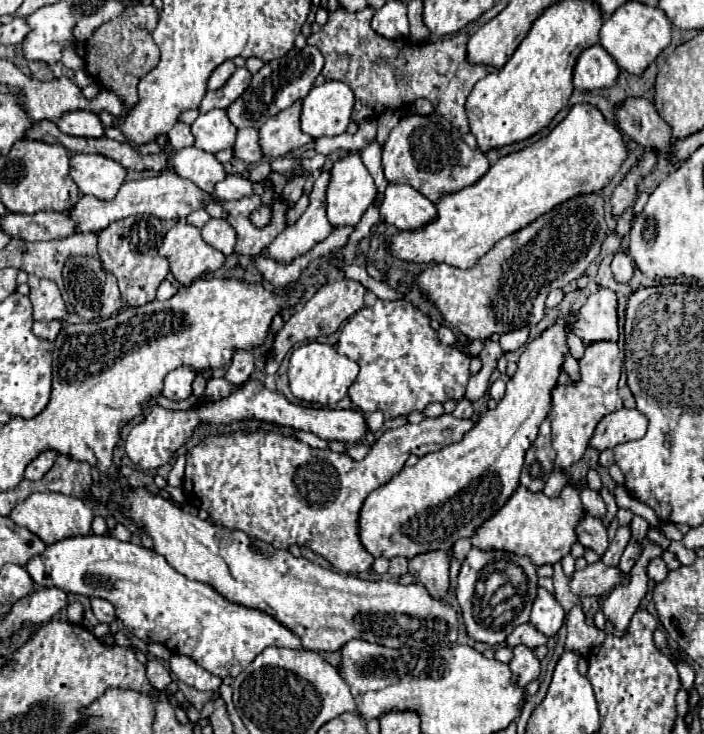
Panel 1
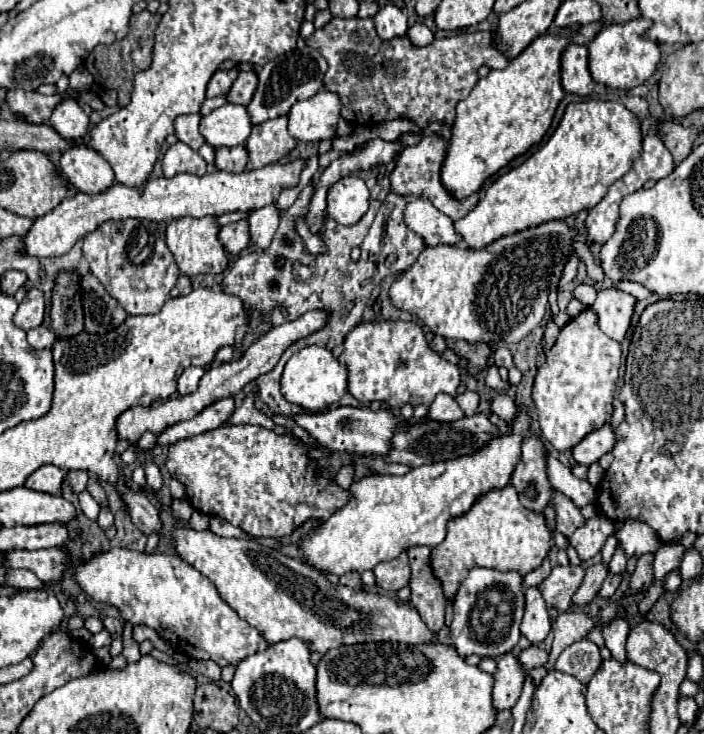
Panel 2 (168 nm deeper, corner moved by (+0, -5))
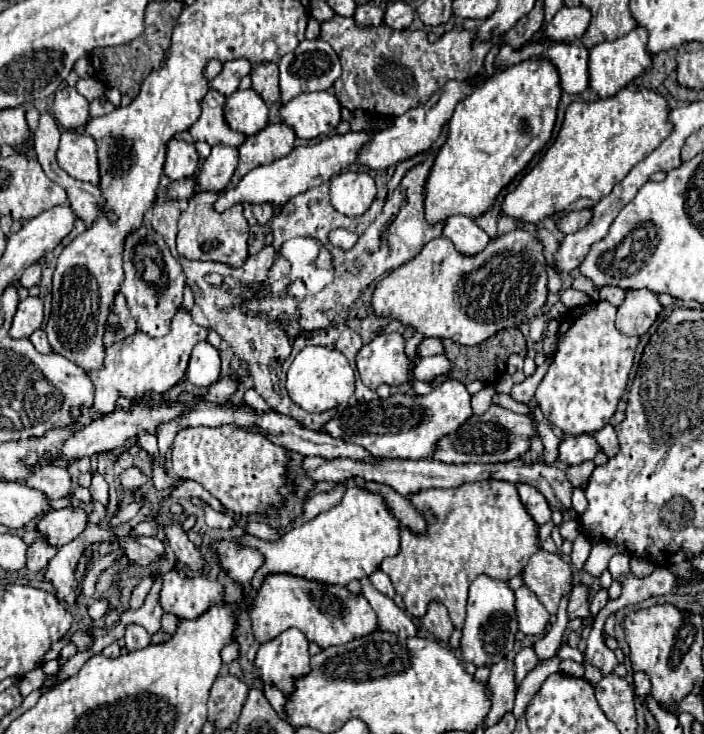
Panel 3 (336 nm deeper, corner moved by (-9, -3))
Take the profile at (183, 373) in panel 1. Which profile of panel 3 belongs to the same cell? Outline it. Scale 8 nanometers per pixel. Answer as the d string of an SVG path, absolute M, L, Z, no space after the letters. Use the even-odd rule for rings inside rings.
M198 342L190 354L188 380L194 386L210 386L220 378L220 354L208 342Z

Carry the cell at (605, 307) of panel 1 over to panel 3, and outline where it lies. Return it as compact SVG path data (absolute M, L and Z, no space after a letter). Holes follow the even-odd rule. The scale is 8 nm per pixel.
M646 288L628 290L624 304L618 308L616 328L626 336L642 336L650 330L662 310L656 292Z

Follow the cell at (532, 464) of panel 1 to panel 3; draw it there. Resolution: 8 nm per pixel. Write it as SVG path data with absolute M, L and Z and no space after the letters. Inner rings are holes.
M518 484L518 494L520 494L520 500L524 504L524 508L528 510L528 514L532 516L532 520L542 526L546 522L550 522L550 506L548 502L544 500L544 496L540 492L536 492L536 488L528 486L528 484Z

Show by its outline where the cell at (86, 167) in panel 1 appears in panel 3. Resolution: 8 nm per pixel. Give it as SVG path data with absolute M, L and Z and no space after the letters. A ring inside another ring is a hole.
M64 130L56 158L58 158L60 168L72 178L84 180L90 184L100 182L96 144L90 136L84 136L76 130Z

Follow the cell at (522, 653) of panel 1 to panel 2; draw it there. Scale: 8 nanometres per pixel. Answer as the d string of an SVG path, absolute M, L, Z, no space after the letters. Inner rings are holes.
M511 652L503 654L499 660L497 660L497 672L495 672L493 702L497 710L505 710L505 708L513 708L515 702L519 700L523 682L525 682L525 670L519 658L513 656Z

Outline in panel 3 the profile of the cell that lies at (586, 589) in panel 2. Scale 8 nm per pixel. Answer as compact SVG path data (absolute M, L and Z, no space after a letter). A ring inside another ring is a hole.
M578 584L572 594L570 594L570 604L568 604L568 618L586 618L590 620L590 610L588 610L588 588Z

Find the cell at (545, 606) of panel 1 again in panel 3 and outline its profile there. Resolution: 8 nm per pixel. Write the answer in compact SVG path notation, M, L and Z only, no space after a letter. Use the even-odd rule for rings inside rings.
M520 586L516 592L516 618L518 618L518 630L524 634L542 634L548 626L548 610L528 592L528 588Z

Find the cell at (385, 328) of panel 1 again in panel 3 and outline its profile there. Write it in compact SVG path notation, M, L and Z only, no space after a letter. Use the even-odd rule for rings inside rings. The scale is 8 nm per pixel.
M380 334L370 344L362 346L356 358L356 366L362 382L376 390L380 384L406 382L408 358L404 354L404 338L400 334Z

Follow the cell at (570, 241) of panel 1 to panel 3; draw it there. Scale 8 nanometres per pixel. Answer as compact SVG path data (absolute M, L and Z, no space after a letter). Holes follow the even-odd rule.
M512 230L498 240L490 240L488 248L476 256L460 256L448 238L434 238L422 248L416 258L398 266L376 284L370 306L376 318L398 320L406 326L412 326L422 336L450 338L462 346L476 346L500 328L526 324L546 302L546 286L548 274L542 256L542 244L534 234Z

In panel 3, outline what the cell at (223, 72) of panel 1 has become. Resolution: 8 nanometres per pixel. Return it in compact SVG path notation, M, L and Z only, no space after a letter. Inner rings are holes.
M236 58L236 60L228 60L222 64L222 72L210 82L212 88L216 88L218 92L222 92L224 96L230 96L234 90L238 90L240 80L250 74L252 66L246 58Z

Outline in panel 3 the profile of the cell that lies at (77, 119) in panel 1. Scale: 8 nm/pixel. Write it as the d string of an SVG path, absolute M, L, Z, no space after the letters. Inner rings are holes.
M64 86L54 96L54 118L68 130L78 130L88 122L88 100L72 86Z

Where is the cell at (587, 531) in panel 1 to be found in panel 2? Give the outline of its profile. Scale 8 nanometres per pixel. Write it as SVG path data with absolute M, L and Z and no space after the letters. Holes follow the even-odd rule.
M553 492L551 502L555 504L555 510L557 510L557 532L571 538L573 532L585 524L581 510L567 496L559 492Z

